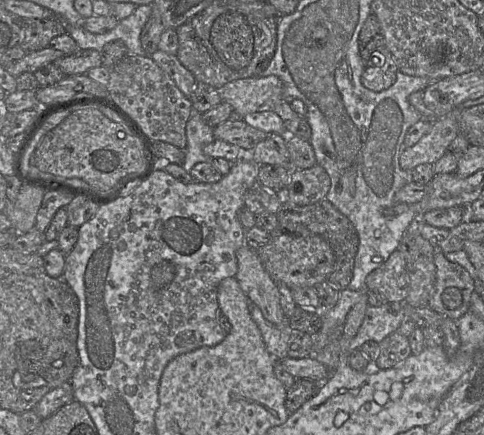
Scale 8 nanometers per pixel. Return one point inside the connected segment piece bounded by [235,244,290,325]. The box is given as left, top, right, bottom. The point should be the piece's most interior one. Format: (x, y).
(261, 289)

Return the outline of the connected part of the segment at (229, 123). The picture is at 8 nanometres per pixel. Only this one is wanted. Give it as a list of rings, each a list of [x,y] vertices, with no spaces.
[[[229,118],[213,129],[215,139],[238,146],[241,150],[253,150],[258,143],[272,134],[259,130],[246,123],[243,118]]]

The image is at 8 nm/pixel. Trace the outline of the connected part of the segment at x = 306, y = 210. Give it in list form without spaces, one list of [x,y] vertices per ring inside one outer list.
[[[322,199],[308,205],[296,205],[284,201],[276,215],[280,231],[313,233],[321,236],[329,243],[335,255],[335,265],[327,281],[338,291],[348,288],[353,278],[355,257],[359,246],[359,235],[352,222],[327,199]]]

